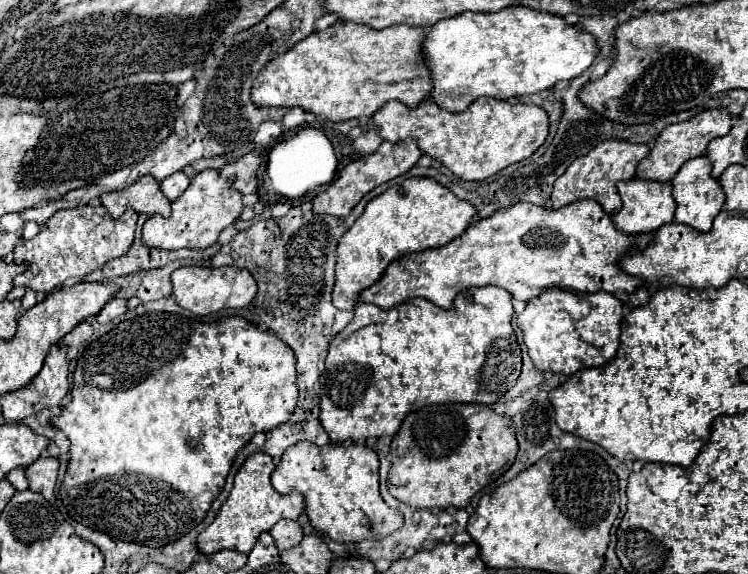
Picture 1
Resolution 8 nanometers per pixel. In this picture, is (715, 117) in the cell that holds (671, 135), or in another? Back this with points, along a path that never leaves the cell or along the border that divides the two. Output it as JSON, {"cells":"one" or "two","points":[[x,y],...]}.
{"cells":"one","points":[[673,130],[690,127],[718,126]]}

